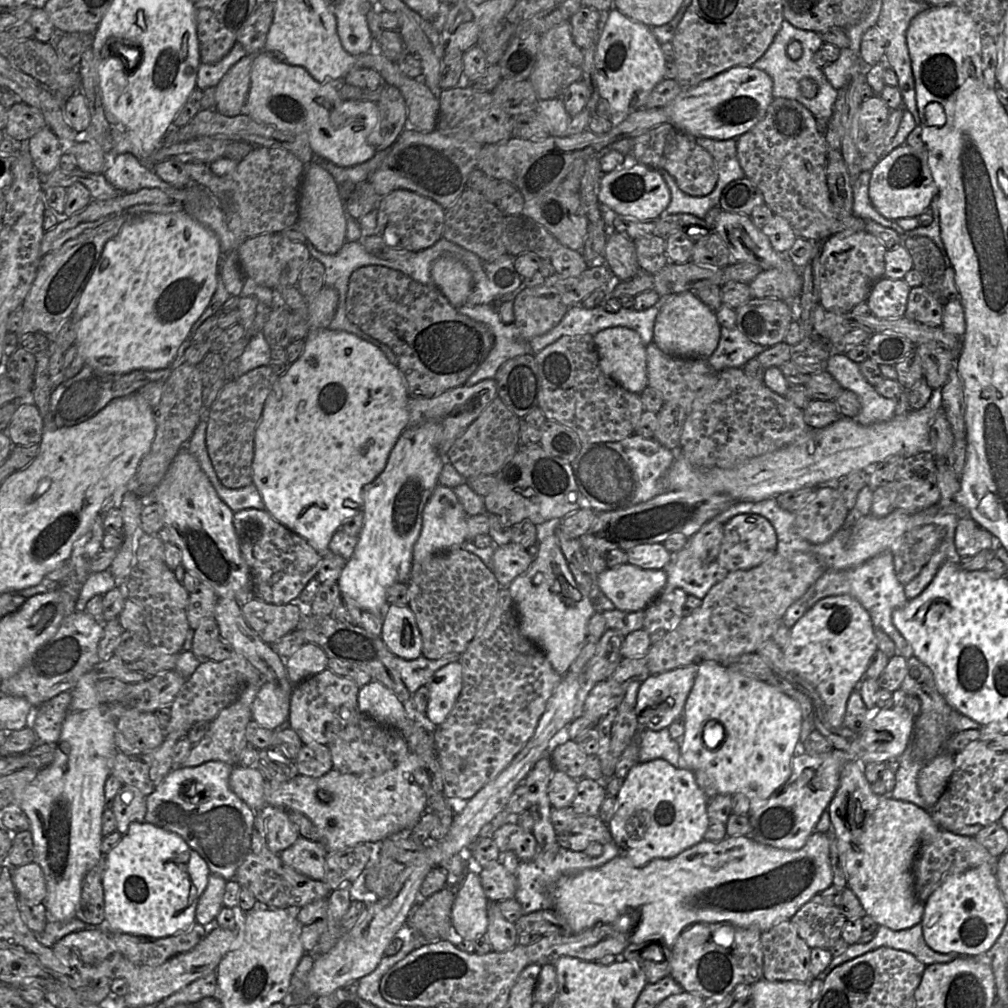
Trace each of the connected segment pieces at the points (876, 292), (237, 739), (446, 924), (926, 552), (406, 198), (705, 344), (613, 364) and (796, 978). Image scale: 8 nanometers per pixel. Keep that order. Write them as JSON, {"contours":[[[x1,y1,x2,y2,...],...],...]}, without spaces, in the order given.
{"contours":[[[881,278,866,299,871,314,878,318,903,317,910,289,904,279]],[[238,701,232,703,210,722,207,733,198,744,193,746,182,766,196,767,208,761,222,761,232,766,237,765,242,750,249,744,246,738,246,728,251,720,251,707]],[[447,885,414,905,405,925,423,935,428,941,446,939,451,935,451,911,455,888]],[[944,524,923,525,905,533,893,544,894,571,903,586,920,574,939,547,945,532]],[[397,189,381,198,376,210,377,235,390,248,419,252,431,247,442,237,445,209,430,198]],[[684,291,676,294,660,310,654,325,653,342,668,355,707,360,717,348,720,330,715,312,711,311,695,292]],[[613,327,602,330,593,337,603,373,626,390,637,394,642,393,648,386,648,372,646,346,640,335,626,327]],[[782,921,761,934,763,978,768,981,810,983,811,948,799,936,796,926]]]}

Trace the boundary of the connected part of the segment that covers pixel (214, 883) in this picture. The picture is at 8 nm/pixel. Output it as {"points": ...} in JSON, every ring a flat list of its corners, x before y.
{"points":[[210,873,208,884,200,896,196,912,195,920,201,925,207,925,214,921,223,905,223,897,227,880,222,876]]}

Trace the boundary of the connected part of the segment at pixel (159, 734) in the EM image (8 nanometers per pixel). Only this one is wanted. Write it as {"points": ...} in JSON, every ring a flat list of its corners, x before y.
{"points":[[132,713,116,721,116,745,118,751,126,755,149,753,157,749,164,739,164,729,154,713]]}

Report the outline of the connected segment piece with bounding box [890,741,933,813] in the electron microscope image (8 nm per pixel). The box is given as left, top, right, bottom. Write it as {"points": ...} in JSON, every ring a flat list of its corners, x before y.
{"points":[[910,741,904,753,899,757,899,762,900,766,896,772,896,784,890,797,915,804,930,813,933,807,929,807,925,803,918,788,918,775,921,769,930,761,915,758]]}

